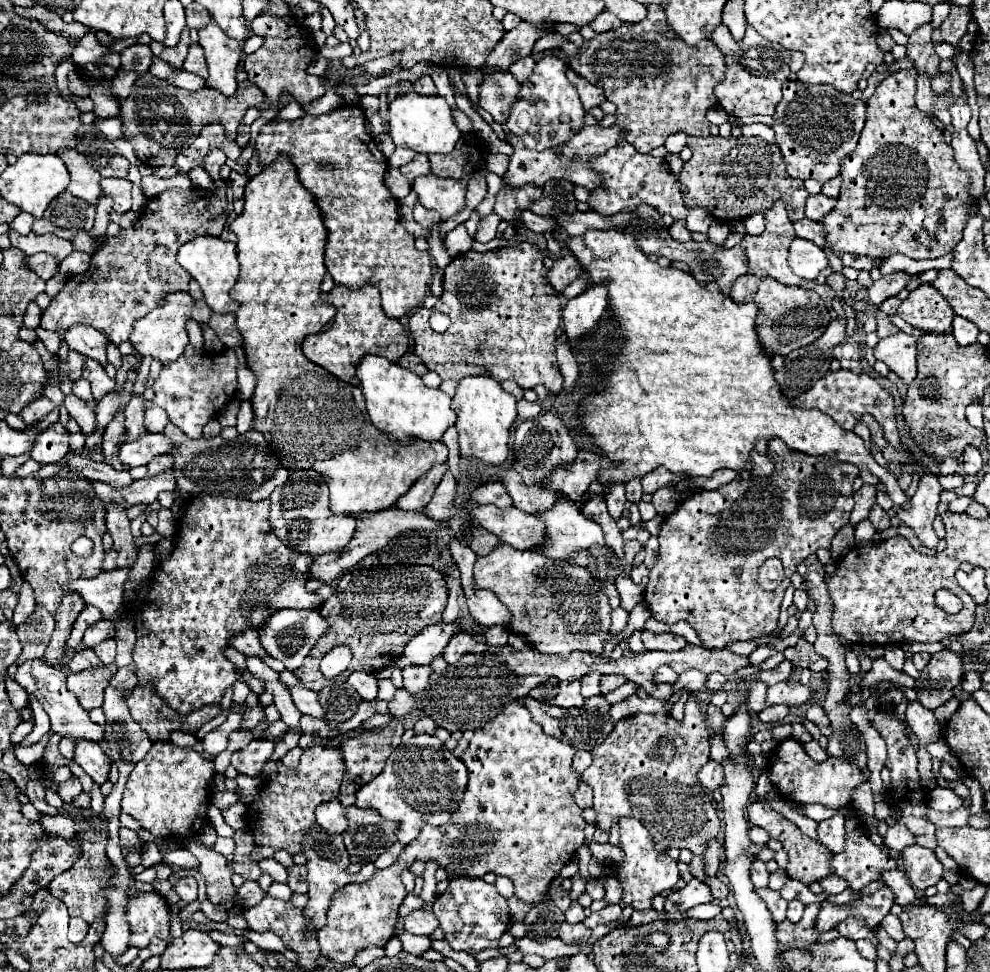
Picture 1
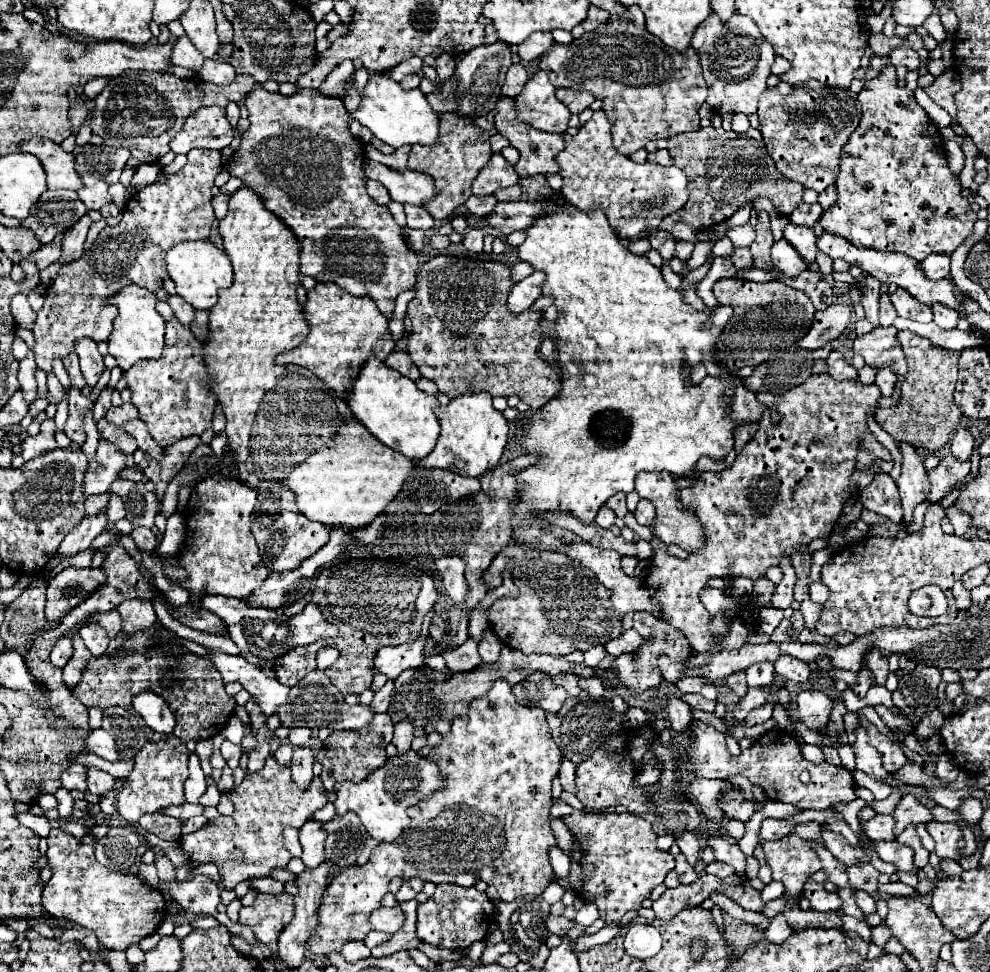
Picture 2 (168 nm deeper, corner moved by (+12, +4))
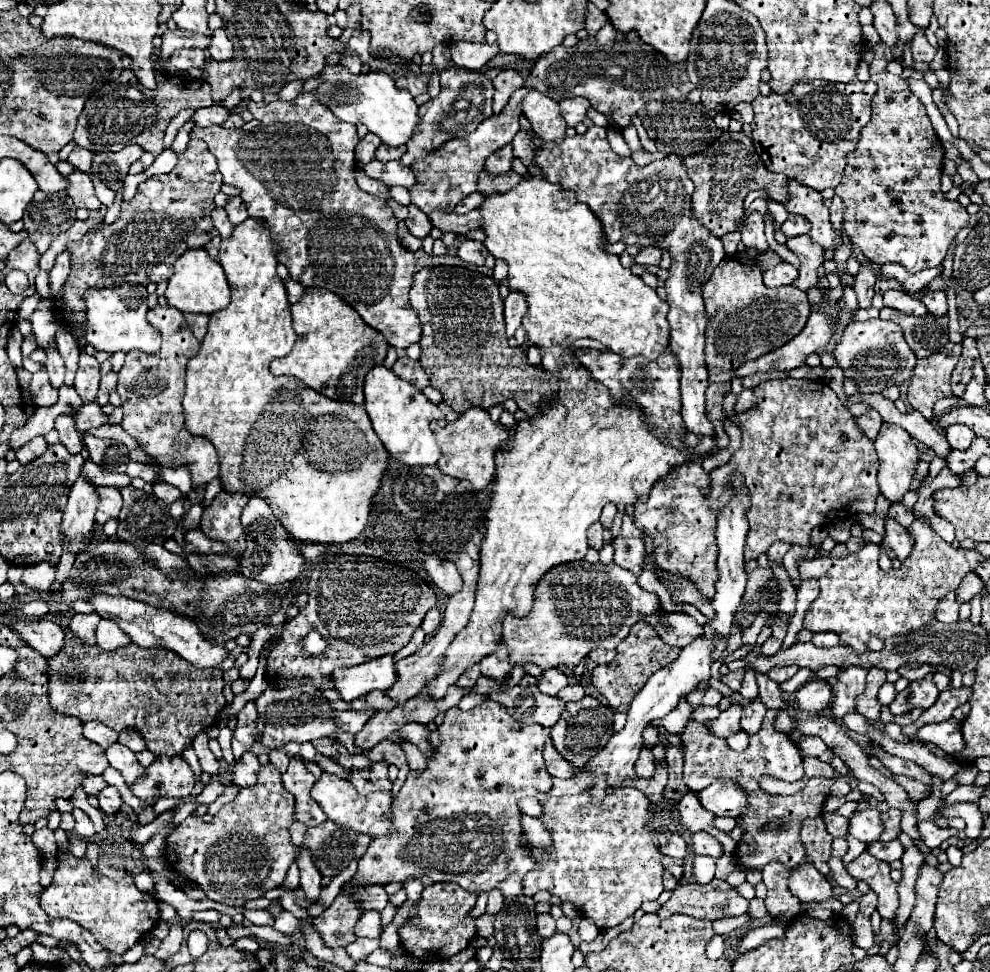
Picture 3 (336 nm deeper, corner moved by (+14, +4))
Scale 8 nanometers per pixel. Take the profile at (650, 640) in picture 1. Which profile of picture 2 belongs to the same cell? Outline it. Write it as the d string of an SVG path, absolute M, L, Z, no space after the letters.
M627 629L627 631L621 633L619 639L609 641L609 643L605 645L605 649L607 649L609 655L619 657L619 655L623 655L623 653L627 653L627 651L635 651L641 643L643 643L643 637L637 635L633 629Z

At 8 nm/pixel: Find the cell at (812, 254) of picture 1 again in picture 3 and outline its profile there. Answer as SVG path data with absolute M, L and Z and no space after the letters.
M781 261L779 265L769 267L769 269L763 271L763 283L767 287L791 285L795 279L797 279L797 269L791 263L787 263L787 261Z

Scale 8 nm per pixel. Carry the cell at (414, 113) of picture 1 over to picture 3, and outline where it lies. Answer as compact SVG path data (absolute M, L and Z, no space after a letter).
M325 67L323 69L325 83L317 87L319 99L327 105L335 117L353 125L365 125L371 133L375 133L385 145L399 147L407 143L413 135L413 129L419 125L417 103L411 93L405 89L397 89L395 81L385 71L369 71L351 75L345 67Z

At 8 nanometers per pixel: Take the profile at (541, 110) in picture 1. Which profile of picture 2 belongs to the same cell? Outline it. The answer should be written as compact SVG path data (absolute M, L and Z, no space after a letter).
M537 71L519 97L515 99L517 117L531 123L535 129L547 133L565 133L569 123L569 109L555 97L555 87L551 85L545 71Z

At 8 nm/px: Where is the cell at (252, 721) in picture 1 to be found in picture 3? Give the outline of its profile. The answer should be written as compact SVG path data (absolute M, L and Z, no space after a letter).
M65 625L63 629L65 649L59 653L59 657L49 659L49 699L51 707L59 713L73 715L83 723L97 719L115 731L121 731L123 727L137 729L145 737L151 753L165 753L173 757L181 755L181 751L191 745L195 735L213 727L215 715L225 707L225 697L221 693L221 687L225 685L223 679L213 673L205 675L203 669L189 665L189 661L177 657L177 653L169 653L169 649L141 649L133 643L111 653L97 649L97 645L77 649L77 645L73 645L73 637L69 637L69 629Z

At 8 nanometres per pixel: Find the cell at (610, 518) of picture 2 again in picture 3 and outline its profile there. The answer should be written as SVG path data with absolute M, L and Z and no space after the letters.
M595 521L587 529L587 537L589 537L589 547L593 547L597 551L603 547L603 525L601 525L601 521Z

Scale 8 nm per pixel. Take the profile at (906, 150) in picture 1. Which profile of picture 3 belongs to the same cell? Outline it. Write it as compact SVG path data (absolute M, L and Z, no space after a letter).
M889 71L871 75L877 83L877 93L873 95L873 115L871 121L861 129L857 149L847 155L847 167L835 193L843 199L843 233L859 247L869 261L877 265L901 263L907 271L915 273L927 267L939 267L947 255L947 249L955 235L969 225L971 215L959 201L945 199L939 189L939 179L943 173L943 145L925 113L923 103L911 93L909 81L891 75Z

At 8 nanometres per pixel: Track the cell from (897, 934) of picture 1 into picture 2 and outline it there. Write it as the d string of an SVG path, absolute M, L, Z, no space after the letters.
M857 889L857 891L853 891L853 897L855 897L855 901L857 901L857 907L863 911L863 913L875 913L875 899L871 897L871 895L867 895L865 891L861 891L861 889Z

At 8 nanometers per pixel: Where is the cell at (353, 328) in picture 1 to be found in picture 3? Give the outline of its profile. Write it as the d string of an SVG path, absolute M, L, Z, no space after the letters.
M307 287L301 301L291 305L291 315L293 329L301 339L289 355L271 361L271 371L277 375L295 375L329 399L361 405L365 373L373 369L373 365L383 363L389 347L387 339L369 327L349 303L329 289Z

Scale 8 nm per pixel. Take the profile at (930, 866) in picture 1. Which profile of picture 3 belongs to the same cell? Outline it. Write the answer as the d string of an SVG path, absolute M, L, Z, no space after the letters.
M893 839L893 841L889 841L889 843L875 841L875 843L871 843L871 845L867 847L867 851L869 851L873 857L877 857L877 859L881 859L881 861L885 861L885 863L893 863L893 861L897 861L897 859L903 857L903 847L899 845L897 839Z

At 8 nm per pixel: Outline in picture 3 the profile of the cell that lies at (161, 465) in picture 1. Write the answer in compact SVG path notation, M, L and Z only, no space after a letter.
M85 461L83 465L83 473L85 477L89 477L89 481L93 481L95 485L111 485L111 487L125 487L131 483L131 477L127 473L117 473L117 471L107 471L101 465L95 465L93 461Z

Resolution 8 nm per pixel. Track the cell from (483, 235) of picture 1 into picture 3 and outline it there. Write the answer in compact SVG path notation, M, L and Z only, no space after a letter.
M463 241L457 255L465 261L465 263L473 263L473 265L483 265L485 257L487 257L487 249L481 241Z

